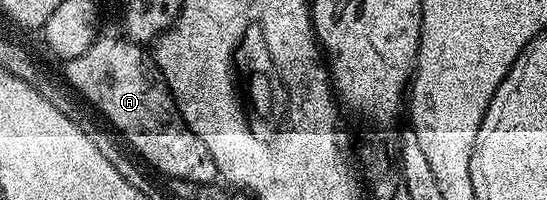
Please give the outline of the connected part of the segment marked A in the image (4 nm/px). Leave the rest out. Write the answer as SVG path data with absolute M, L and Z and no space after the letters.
M98 37L86 53L67 60L63 64L67 86L84 103L97 107L154 170L169 175L172 181L215 184L220 173L218 165L214 165L210 149L202 145L181 117L153 52L127 37L119 38Z

